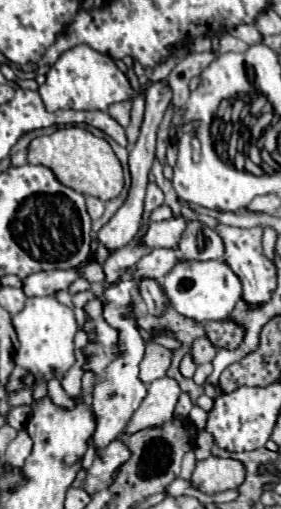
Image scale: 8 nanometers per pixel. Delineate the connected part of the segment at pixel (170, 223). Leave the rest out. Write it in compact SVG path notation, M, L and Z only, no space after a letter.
M175 216L173 220L163 220L163 222L153 222L143 236L143 244L151 248L171 248L177 246L183 230L185 230L187 218Z

